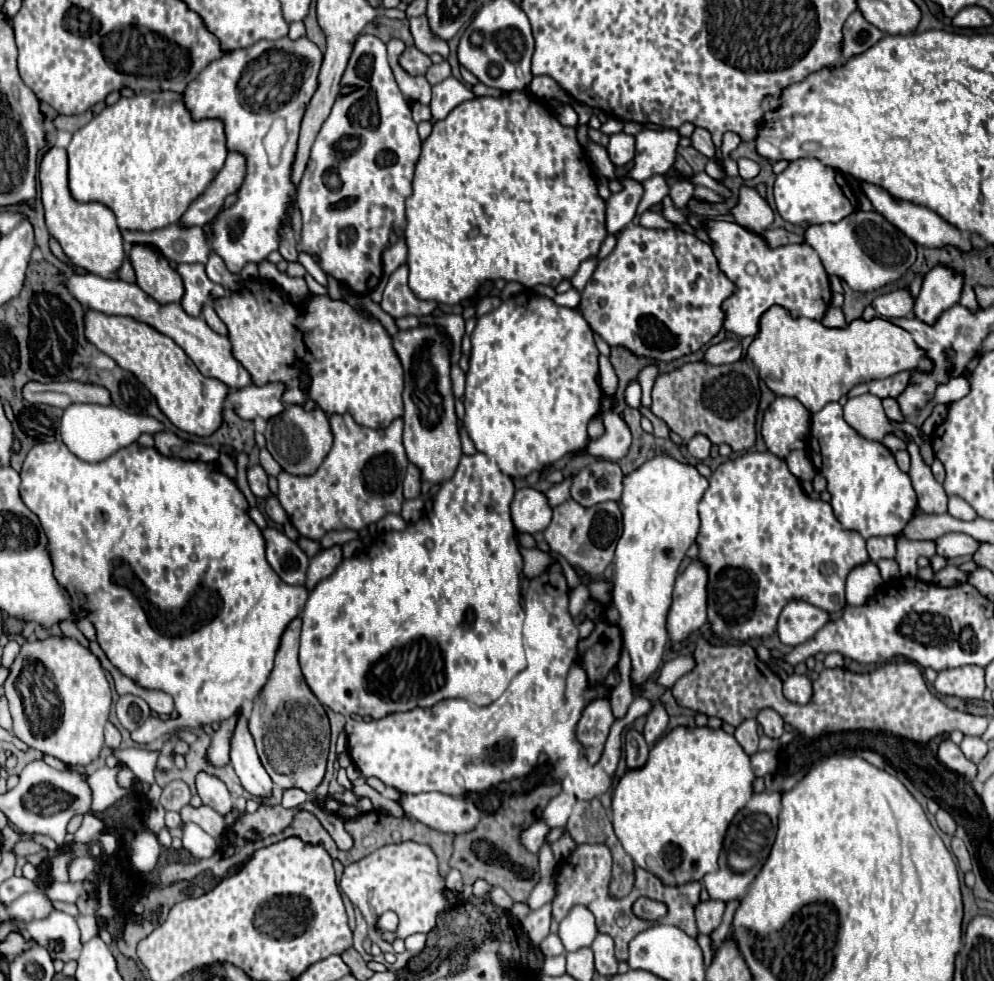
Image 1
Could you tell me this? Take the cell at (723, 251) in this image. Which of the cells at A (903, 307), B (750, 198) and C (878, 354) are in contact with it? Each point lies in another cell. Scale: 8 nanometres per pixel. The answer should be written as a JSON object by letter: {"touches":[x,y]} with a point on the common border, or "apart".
{"A":"apart","B":{"touches":[747,228]},"C":{"touches":[786,311]}}

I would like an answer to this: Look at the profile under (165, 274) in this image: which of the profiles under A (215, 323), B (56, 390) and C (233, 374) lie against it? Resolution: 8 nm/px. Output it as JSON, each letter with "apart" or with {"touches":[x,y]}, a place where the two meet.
{"A":"apart","B":"apart","C":{"touches":[152,297]}}

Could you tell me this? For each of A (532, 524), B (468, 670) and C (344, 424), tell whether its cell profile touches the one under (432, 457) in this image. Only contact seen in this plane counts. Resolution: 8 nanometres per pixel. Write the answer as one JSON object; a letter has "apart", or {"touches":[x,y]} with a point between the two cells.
{"A":"apart","B":{"touches":[454,471]},"C":{"touches":[402,441]}}

